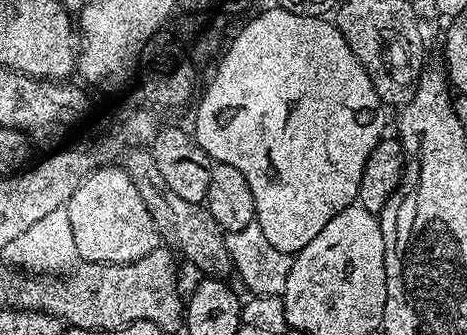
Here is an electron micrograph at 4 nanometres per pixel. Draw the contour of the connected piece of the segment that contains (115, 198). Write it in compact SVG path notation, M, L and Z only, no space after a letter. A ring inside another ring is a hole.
M124 167L97 168L68 202L75 250L86 264L130 264L159 247L157 227Z

